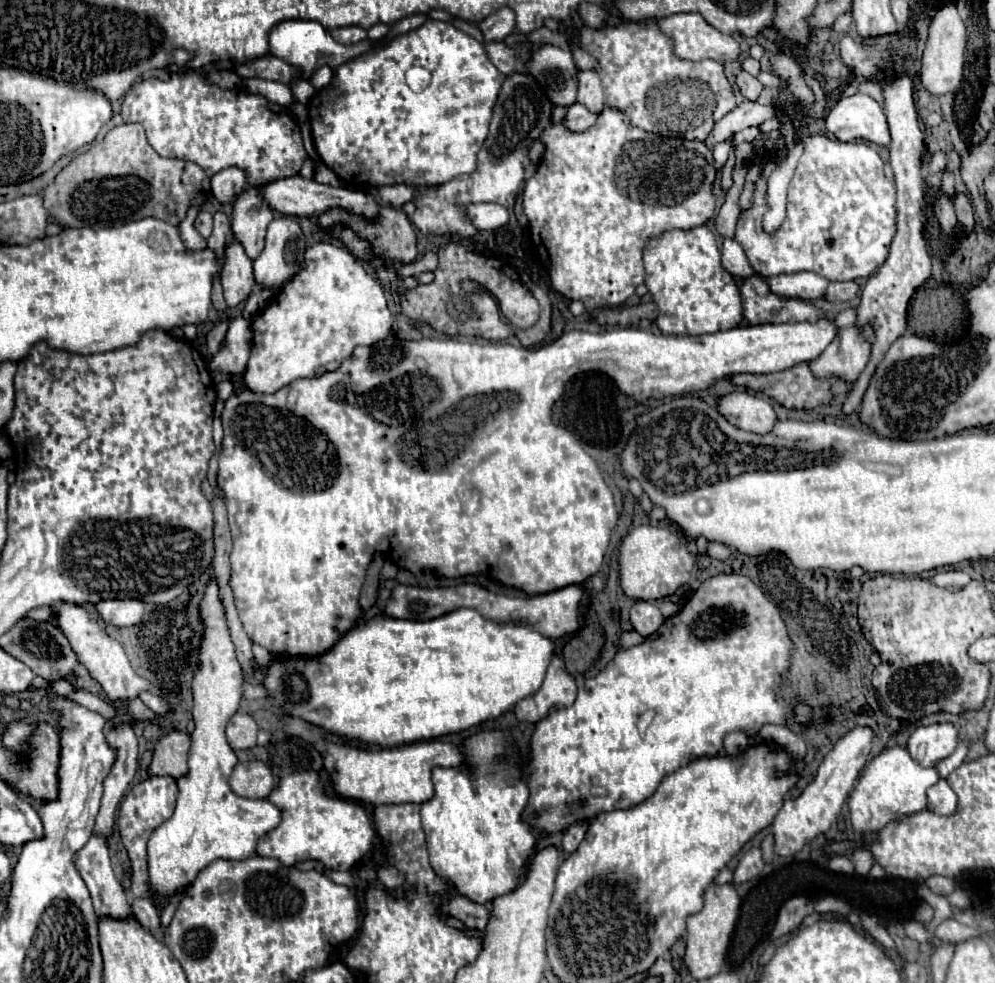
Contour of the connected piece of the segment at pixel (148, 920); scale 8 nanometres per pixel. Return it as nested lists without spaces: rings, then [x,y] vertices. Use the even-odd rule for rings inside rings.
[[[133,898],[131,902],[131,910],[137,918],[137,922],[149,930],[153,936],[157,936],[159,940],[163,938],[163,930],[161,930],[161,924],[159,924],[159,912],[155,912],[153,904],[147,900],[147,898]]]

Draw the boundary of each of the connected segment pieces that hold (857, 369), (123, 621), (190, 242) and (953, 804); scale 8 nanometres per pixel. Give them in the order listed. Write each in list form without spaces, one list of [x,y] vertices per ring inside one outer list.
[[[855,308],[843,310],[837,316],[837,322],[845,326],[841,332],[841,338],[825,350],[817,360],[809,362],[809,368],[815,378],[839,378],[843,382],[855,382],[857,376],[863,372],[869,352],[871,352],[871,342],[873,342],[873,330],[865,328],[859,330],[855,324]]]
[[[101,600],[97,610],[105,624],[135,626],[143,620],[145,602],[141,600]]]
[[[191,208],[185,216],[185,220],[177,226],[179,234],[181,234],[181,240],[189,250],[201,250],[201,248],[207,246],[207,240],[193,228],[193,220],[195,220],[197,212],[199,212],[199,208]]]
[[[939,780],[927,790],[927,810],[935,814],[953,814],[957,808],[957,796],[945,780]]]

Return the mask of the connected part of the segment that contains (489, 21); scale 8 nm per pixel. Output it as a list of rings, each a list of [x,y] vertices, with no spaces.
[[[501,8],[499,12],[493,12],[483,22],[477,24],[477,28],[483,34],[483,42],[503,42],[515,28],[515,14],[509,8]]]

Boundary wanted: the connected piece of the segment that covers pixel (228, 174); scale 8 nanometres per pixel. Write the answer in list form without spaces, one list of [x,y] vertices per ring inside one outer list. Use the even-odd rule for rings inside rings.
[[[227,168],[211,178],[211,192],[221,204],[233,204],[245,184],[245,174],[237,168]]]

